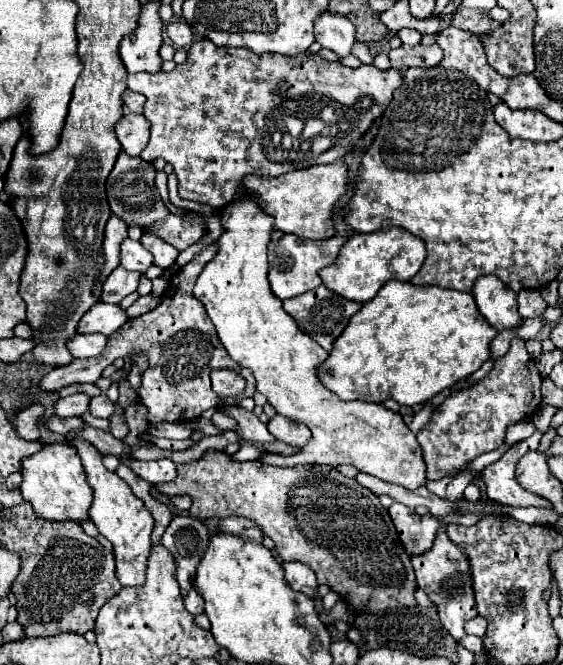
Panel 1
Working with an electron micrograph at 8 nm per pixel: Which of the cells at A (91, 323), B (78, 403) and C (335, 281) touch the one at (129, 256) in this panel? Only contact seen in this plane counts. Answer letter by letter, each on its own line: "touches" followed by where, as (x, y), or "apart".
A: apart
B: apart
C: apart

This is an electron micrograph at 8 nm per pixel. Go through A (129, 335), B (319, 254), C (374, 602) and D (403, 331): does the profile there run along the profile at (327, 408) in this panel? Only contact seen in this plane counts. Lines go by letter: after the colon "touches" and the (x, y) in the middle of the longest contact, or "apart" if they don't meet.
A: touches (214, 325)
B: touches (268, 273)
C: touches (294, 465)
D: touches (334, 391)

